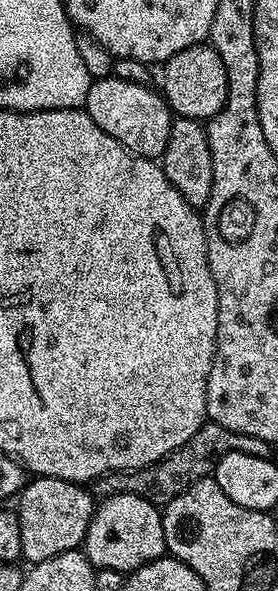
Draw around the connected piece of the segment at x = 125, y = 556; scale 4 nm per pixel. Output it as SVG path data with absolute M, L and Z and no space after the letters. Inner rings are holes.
M115 494L104 497L94 507L93 517L87 526L83 551L94 569L110 568L122 574L134 572L152 560L166 555L163 538L162 509L147 502L145 496L135 494Z

